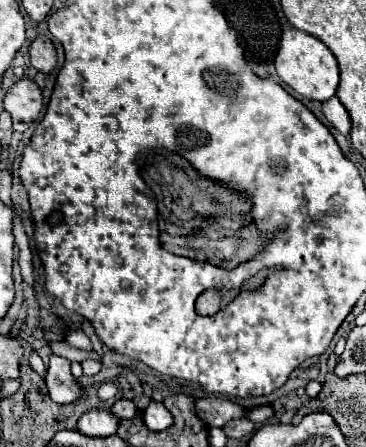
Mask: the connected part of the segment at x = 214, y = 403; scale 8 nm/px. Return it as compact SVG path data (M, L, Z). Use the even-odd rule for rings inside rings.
M206 397L194 401L196 415L208 425L208 427L224 427L230 419L240 419L246 415L246 409L230 399L222 397Z

